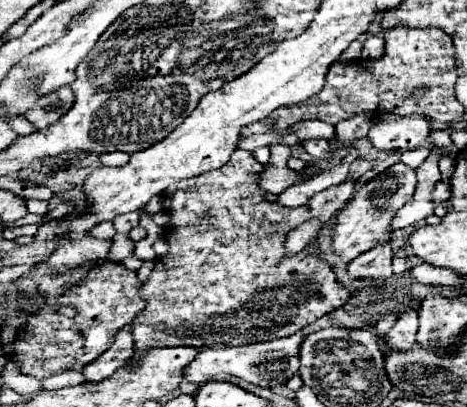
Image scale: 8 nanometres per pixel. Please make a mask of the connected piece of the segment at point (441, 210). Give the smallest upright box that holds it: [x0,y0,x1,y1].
[432,181,451,218]

